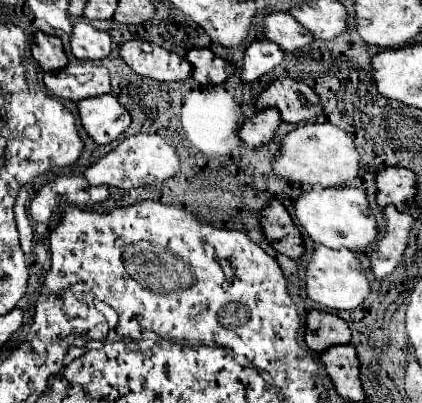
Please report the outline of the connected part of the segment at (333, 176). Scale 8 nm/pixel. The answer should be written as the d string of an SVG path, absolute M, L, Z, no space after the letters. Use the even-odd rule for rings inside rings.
M330 122L304 124L304 126L298 126L296 130L292 130L290 134L284 136L282 154L276 156L276 160L274 160L274 172L278 176L286 178L286 180L294 180L294 182L300 182L300 184L320 182L322 186L344 186L358 176L358 172L360 172L360 154L356 150L354 138L348 132L336 128L334 124L330 124Z

